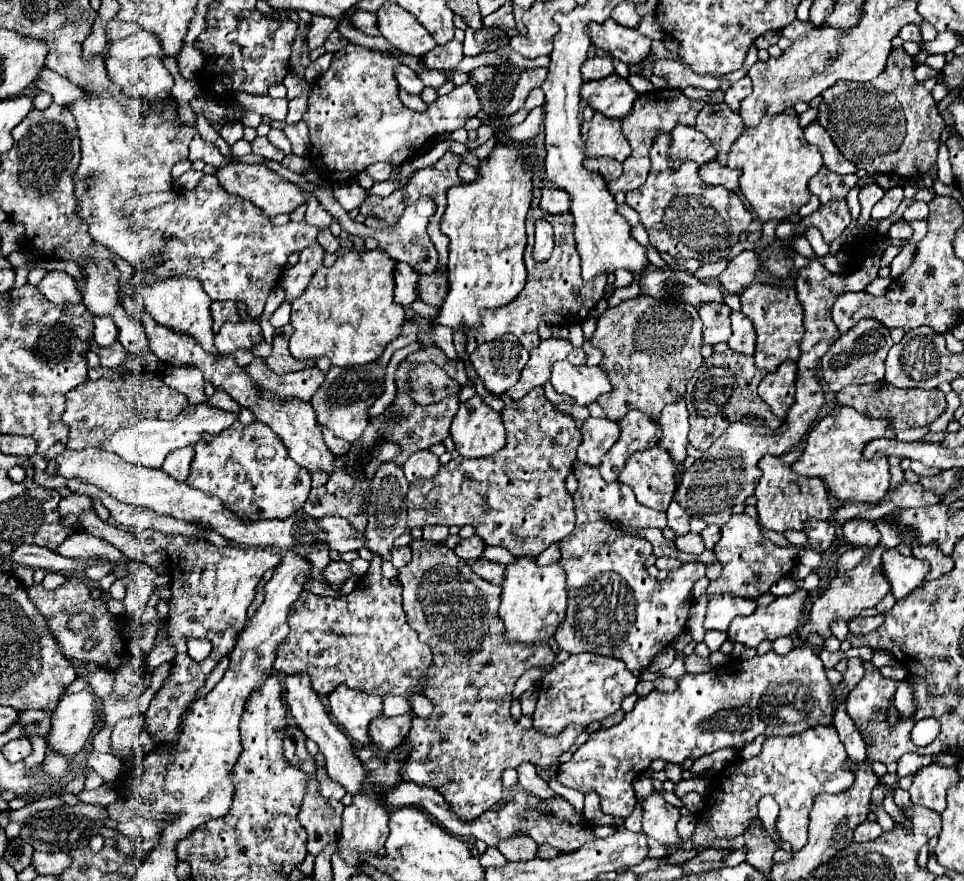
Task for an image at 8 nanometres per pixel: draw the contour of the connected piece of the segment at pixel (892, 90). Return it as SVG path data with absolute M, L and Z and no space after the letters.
M891 49L887 65L871 81L837 81L823 93L817 121L831 133L843 157L867 173L923 177L937 159L939 135L945 127L937 103L914 78L913 59L903 49Z

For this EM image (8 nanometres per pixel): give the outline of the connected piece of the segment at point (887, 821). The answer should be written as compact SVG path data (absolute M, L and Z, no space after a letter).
M875 805L871 813L877 817L877 823L883 827L883 831L889 831L893 827L893 819L891 819L891 815L887 815L883 805Z

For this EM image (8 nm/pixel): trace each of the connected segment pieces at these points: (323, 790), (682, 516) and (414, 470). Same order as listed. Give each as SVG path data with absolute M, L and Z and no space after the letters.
M317 755L315 757L315 763L317 763L317 781L319 781L319 793L323 799L343 799L345 791L343 787L339 787L339 783L331 781L331 777L327 775L327 769L325 769L325 757L323 755Z
M671 501L669 509L667 509L667 521L669 521L669 527L677 535L689 533L689 515L687 515L687 511L677 501Z
M429 449L413 453L403 463L403 471L405 471L405 477L407 477L409 483L415 481L415 479L433 479L437 475L439 467L441 467L439 459Z

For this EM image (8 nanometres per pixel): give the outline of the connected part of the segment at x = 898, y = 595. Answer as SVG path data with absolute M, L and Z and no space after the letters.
M887 549L883 553L879 569L889 581L891 593L895 595L895 599L903 599L907 593L911 593L915 587L919 587L925 581L929 563L919 561L913 555L905 557L897 549Z

